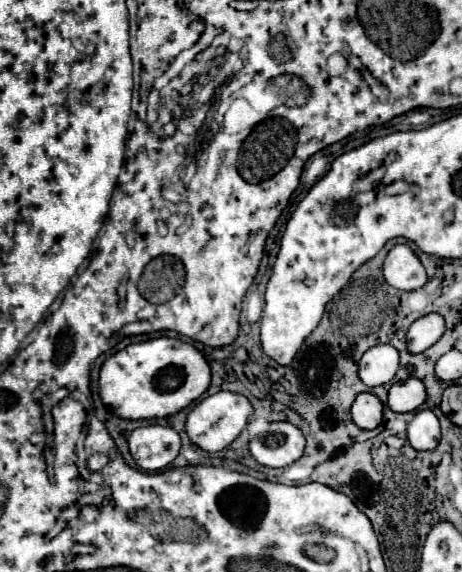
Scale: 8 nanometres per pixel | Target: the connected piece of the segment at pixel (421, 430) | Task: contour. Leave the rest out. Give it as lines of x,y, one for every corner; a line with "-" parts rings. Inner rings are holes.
419,410
407,428
407,436
417,452
435,450
441,438
437,416
431,410

